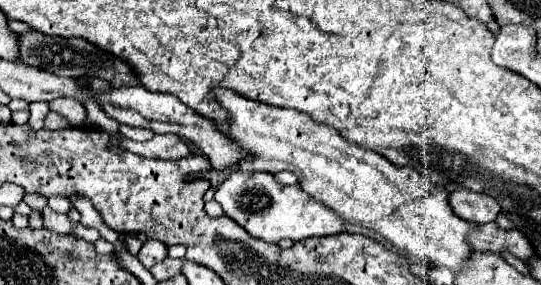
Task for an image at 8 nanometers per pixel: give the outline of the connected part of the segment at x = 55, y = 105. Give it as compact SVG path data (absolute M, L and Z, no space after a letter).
M56 99L56 101L50 101L50 111L56 111L60 113L62 117L68 119L68 123L72 125L84 125L86 121L86 111L82 107L80 101L72 101L72 99Z

